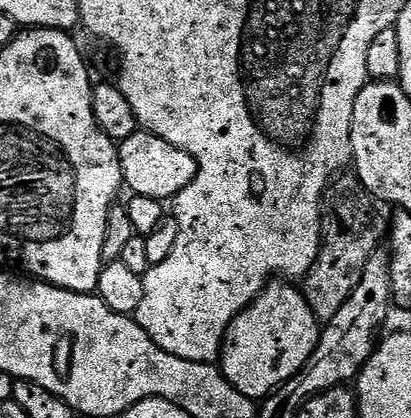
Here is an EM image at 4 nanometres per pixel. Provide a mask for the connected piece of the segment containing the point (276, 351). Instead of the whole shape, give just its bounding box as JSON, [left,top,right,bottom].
[220,281,319,401]

